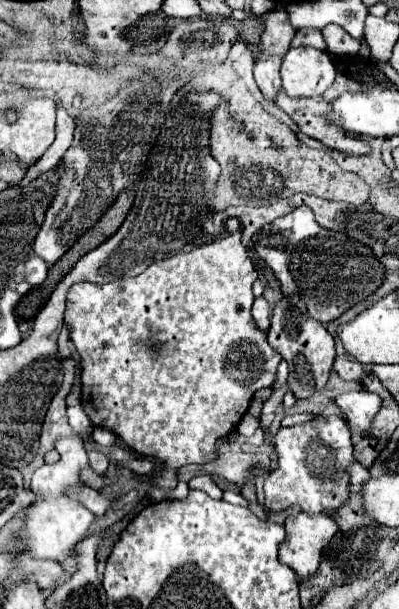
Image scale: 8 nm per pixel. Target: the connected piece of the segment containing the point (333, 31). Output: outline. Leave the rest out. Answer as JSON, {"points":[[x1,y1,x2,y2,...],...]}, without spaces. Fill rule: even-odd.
{"points":[[327,25,323,29,323,37,327,41,327,51,333,57,349,57,357,55,361,49,361,43,353,37,349,37,339,25]]}

